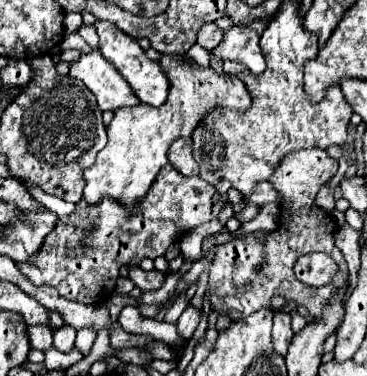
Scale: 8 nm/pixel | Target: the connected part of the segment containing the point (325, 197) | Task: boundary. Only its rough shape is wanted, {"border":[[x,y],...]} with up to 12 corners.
{"border":[[320,190],[316,204],[326,212],[334,210],[334,196],[330,190]]}

